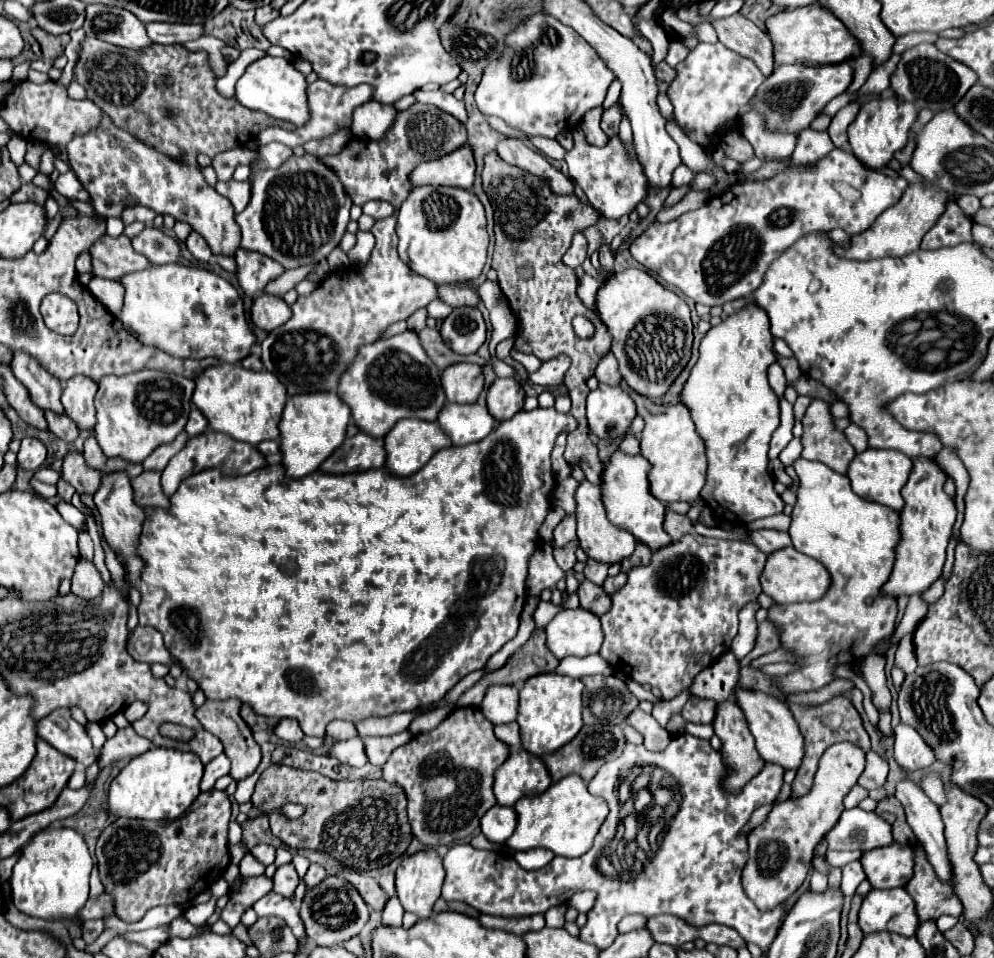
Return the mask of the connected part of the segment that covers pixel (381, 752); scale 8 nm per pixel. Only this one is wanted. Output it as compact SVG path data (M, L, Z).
M404 730L400 734L392 734L392 736L380 736L380 738L362 738L366 744L366 754L370 764L382 768L384 762L390 758L392 750L406 744L412 738L410 730Z

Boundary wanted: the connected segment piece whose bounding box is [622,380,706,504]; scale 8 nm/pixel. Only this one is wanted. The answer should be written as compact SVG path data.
M624 380L622 388L628 390L632 396L638 414L646 420L646 428L640 438L640 454L652 464L648 472L648 482L650 482L650 492L656 500L664 504L672 502L694 502L706 482L706 448L702 438L694 430L694 422L690 418L690 412L682 404L666 406L666 414L654 406L646 396L640 396L638 392L630 390Z

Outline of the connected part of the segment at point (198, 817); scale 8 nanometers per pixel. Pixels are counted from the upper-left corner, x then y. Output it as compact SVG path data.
M212 788L208 792L200 792L198 798L188 808L188 812L178 820L148 822L148 820L116 818L108 828L104 828L96 844L96 860L98 860L100 880L106 892L114 900L114 912L126 922L138 922L150 908L164 904L186 906L210 884L214 884L216 878L220 878L230 864L230 854L228 854L230 812L232 812L230 800L226 792Z

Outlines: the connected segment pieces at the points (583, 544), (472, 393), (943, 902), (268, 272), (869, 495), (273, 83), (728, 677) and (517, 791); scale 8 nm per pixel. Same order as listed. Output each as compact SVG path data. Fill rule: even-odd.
M584 480L580 482L578 490L576 490L576 518L578 518L578 530L576 536L580 540L580 548L586 552L588 558L602 562L602 564L616 564L622 562L624 558L630 558L634 548L636 548L636 540L634 536L630 536L626 530L614 528L604 512L604 504L600 500L600 486Z
M452 364L442 372L442 388L448 402L470 404L478 400L478 394L484 388L482 368L478 364Z
M920 844L914 848L914 876L904 888L914 898L920 920L940 918L942 914L960 916L962 912L962 902L952 892L952 888L946 888L934 876L934 868L926 860L926 852Z
M239 248L234 256L238 262L238 280L242 290L248 296L256 296L262 292L262 288L278 278L286 268L278 264L276 260L270 260L270 256L264 256L260 252L253 252Z
M866 448L862 454L856 454L856 458L850 462L850 466L848 466L848 478L850 478L852 490L858 496L862 496L862 498L866 498L870 502L878 502L882 506L888 506L888 508L900 512L902 506L904 506L900 490L902 490L902 486L908 480L910 468L912 468L912 460L906 454L898 452L898 450Z
M264 56L246 68L244 76L236 84L236 98L250 110L260 110L272 118L292 122L294 126L304 126L310 120L306 88L308 82L304 74L298 72L290 60Z
M732 652L722 654L710 668L702 670L690 690L690 696L698 696L704 700L714 700L716 704L728 700L740 680L740 664Z
M512 748L506 762L494 774L494 794L502 806L514 806L524 796L542 794L550 784L552 778L542 758L524 748Z

